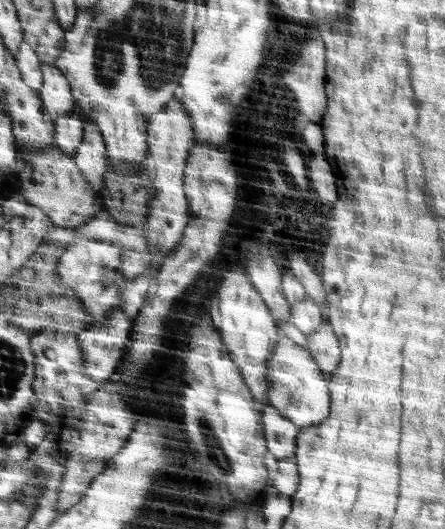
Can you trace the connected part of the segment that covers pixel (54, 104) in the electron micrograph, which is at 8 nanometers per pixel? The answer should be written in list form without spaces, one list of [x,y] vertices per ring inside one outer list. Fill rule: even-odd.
[[[42,63],[45,77],[45,85],[40,91],[41,100],[45,103],[45,108],[55,119],[64,117],[73,106],[71,98],[71,85],[67,77],[57,68],[56,65]]]

